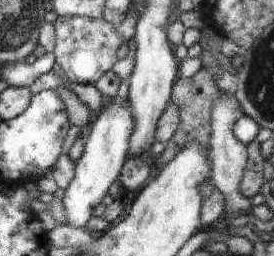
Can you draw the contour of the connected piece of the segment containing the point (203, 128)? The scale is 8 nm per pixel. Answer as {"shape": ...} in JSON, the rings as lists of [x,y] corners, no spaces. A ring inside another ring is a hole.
{"shape":[[[202,67],[200,72],[192,78],[180,77],[174,88],[171,90],[171,103],[178,108],[179,124],[174,136],[165,144],[166,150],[162,154],[156,155],[153,165],[160,170],[162,166],[168,164],[172,158],[190,142],[198,142],[202,146],[202,150],[206,151],[210,138],[210,102],[208,102],[208,90],[210,86],[216,86],[214,76],[210,74],[210,70]]]}

